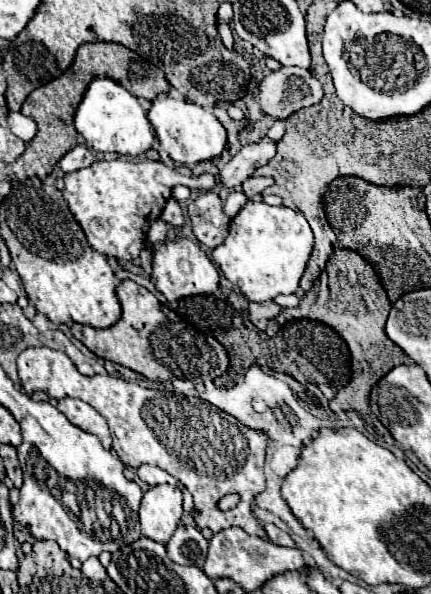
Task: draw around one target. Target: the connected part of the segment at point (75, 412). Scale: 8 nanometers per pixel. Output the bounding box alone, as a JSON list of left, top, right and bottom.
[58,398,112,450]

